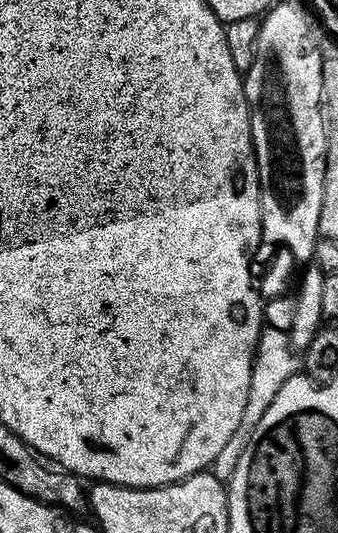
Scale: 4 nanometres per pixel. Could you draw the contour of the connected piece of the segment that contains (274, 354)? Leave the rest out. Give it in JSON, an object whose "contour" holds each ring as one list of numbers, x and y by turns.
{"contour":[[265,325,256,344,255,358,252,360,250,395,247,398,246,408,243,411,242,419,234,430,233,437,222,446,221,453,212,463,211,473,219,480,227,482,231,478,234,467,238,464,246,445,254,432,255,426,261,421,262,415,272,402,282,386,294,376,300,368,300,358,291,344,291,337,276,327]]}

